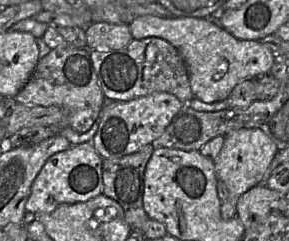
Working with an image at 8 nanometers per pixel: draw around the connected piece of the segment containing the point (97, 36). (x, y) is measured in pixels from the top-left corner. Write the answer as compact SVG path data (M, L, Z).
M95 22L85 30L89 50L119 50L127 46L133 39L129 26Z

